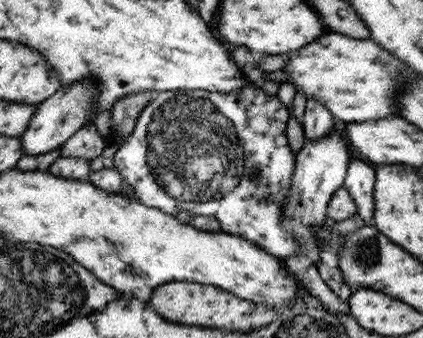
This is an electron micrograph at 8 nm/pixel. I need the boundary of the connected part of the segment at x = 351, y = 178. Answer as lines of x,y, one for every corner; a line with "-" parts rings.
359,156
351,158
343,186
356,204
356,215
365,223
372,223
373,207
377,207
377,201
373,199
373,185
377,185
375,171
367,163
359,161

